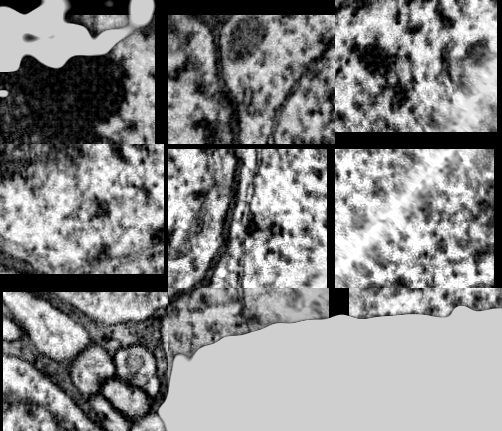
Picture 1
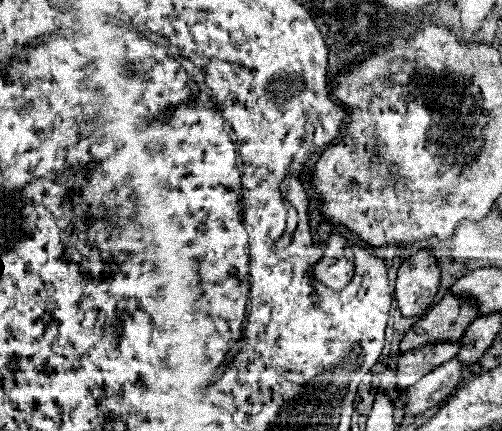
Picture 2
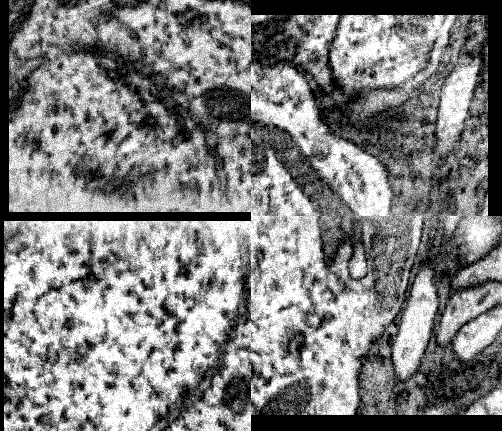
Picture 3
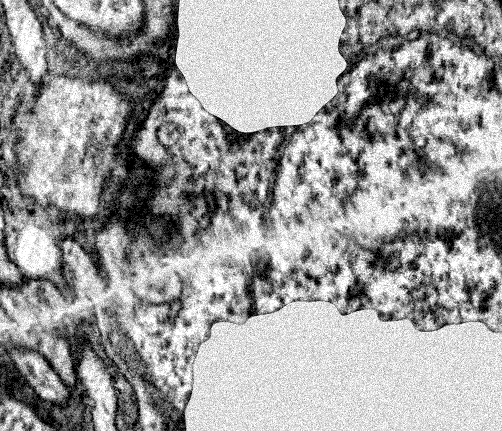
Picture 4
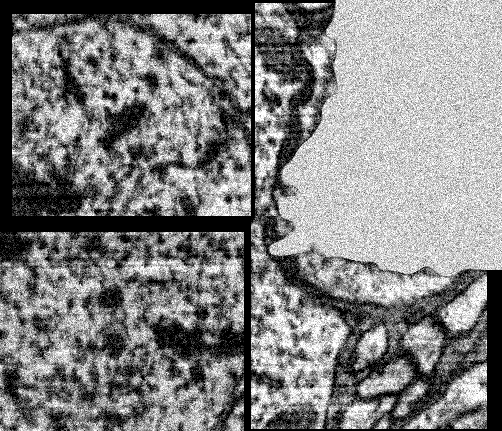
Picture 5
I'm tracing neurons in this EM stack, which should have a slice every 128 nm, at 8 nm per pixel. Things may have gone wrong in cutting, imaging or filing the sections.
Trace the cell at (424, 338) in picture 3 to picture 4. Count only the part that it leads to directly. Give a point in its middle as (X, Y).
(97, 384)

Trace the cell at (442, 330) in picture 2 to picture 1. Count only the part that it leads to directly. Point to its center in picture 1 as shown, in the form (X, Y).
(131, 403)

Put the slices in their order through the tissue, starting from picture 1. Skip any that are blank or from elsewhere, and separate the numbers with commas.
1, 5, 2, 4, 3

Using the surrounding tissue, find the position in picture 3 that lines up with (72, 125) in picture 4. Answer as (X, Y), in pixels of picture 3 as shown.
(415, 142)

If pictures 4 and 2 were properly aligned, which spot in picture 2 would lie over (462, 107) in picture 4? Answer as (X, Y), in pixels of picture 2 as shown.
(49, 119)

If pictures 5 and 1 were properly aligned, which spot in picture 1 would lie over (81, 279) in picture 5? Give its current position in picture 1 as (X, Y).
(397, 276)

